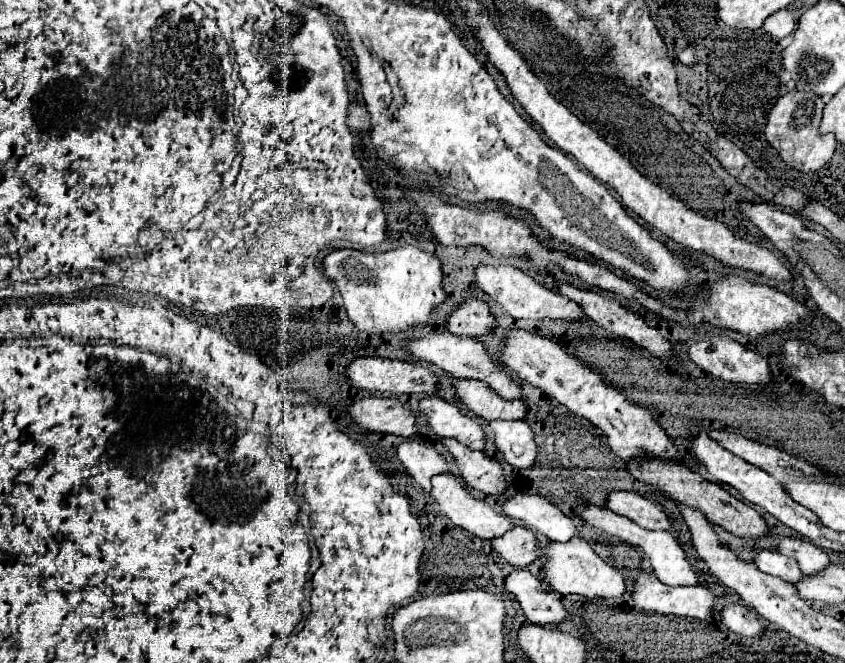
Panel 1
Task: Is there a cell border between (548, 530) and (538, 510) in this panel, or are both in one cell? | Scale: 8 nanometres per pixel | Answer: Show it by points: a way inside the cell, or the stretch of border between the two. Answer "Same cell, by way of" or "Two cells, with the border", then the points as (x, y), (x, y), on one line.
Same cell, by way of (540, 520)

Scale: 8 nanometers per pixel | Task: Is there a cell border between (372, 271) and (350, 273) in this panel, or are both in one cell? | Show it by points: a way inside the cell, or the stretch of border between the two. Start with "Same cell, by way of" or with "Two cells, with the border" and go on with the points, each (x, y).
Same cell, by way of (362, 273)

